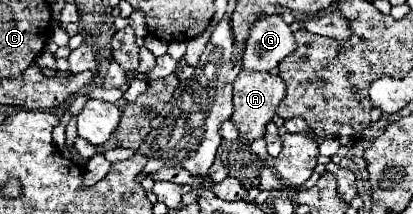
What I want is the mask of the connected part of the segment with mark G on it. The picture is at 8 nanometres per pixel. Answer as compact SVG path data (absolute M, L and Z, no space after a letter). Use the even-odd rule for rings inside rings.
M260 17L250 29L242 67L250 71L270 71L296 49L294 33L280 17Z

